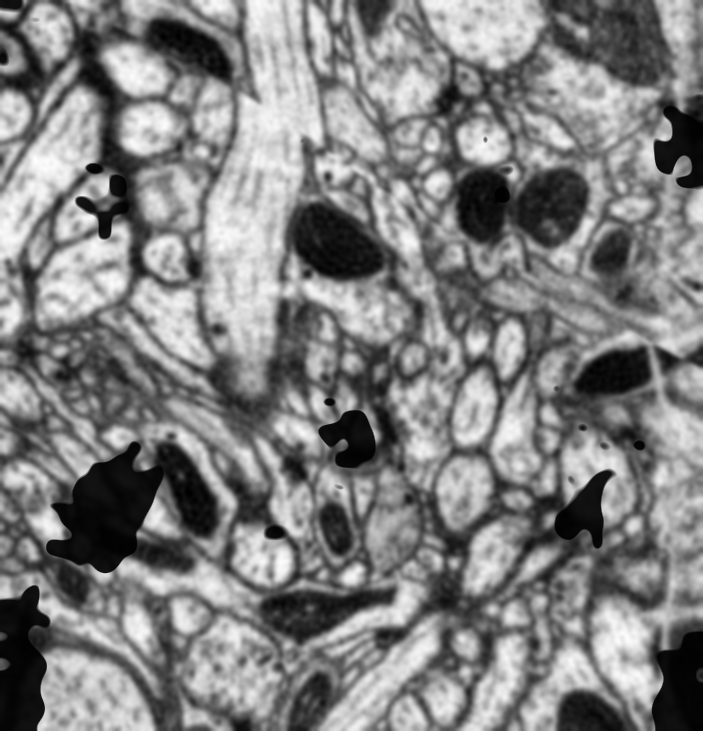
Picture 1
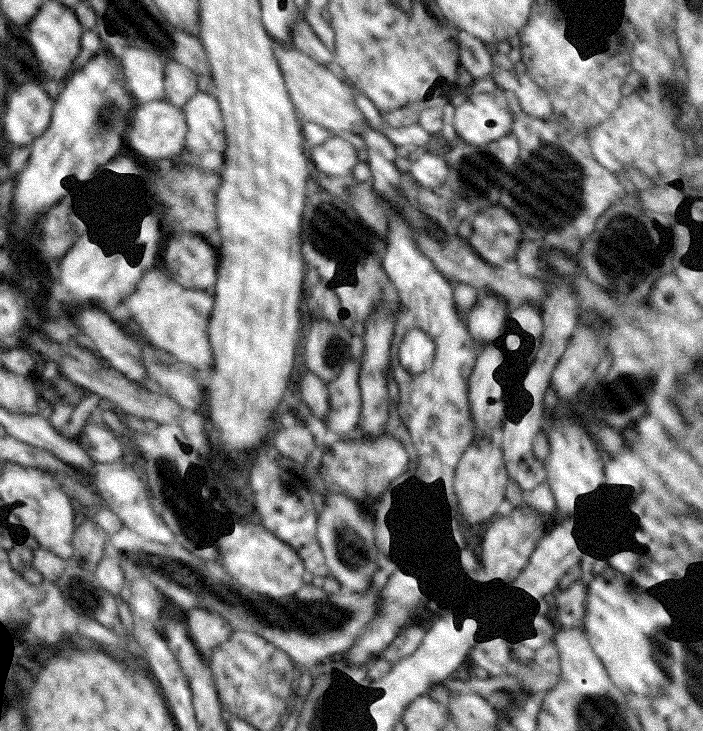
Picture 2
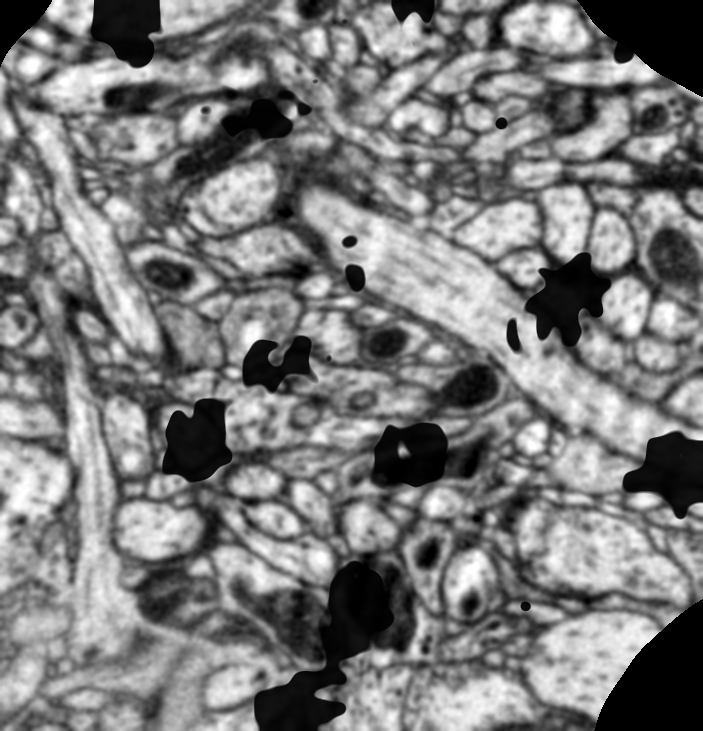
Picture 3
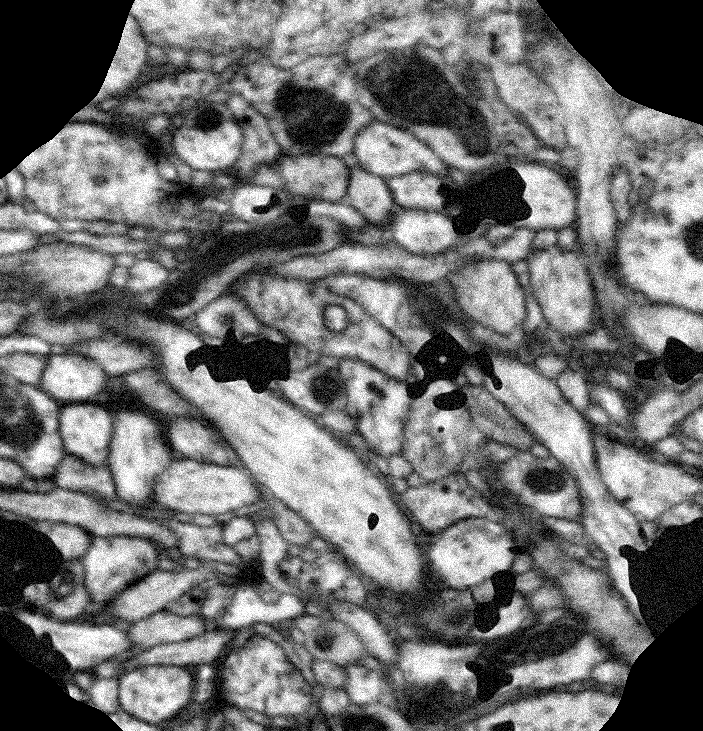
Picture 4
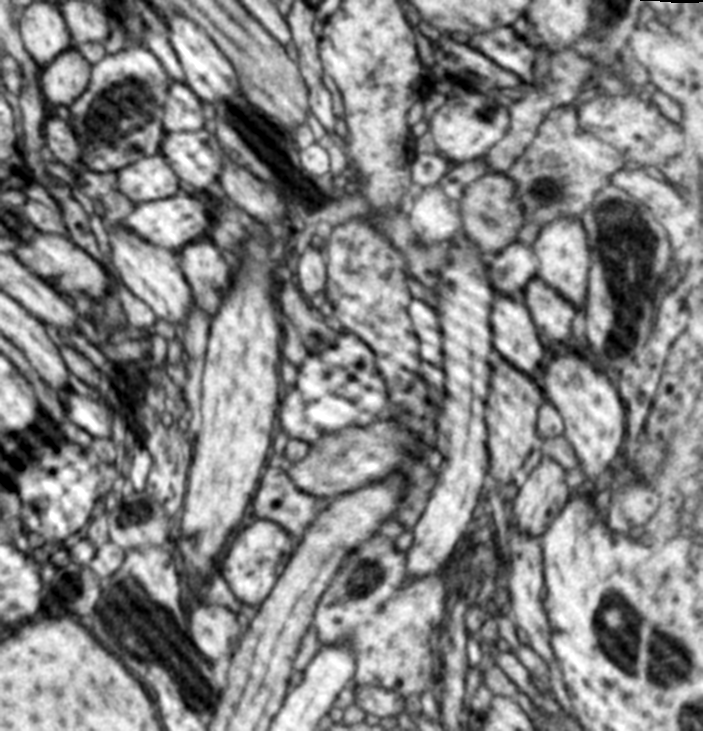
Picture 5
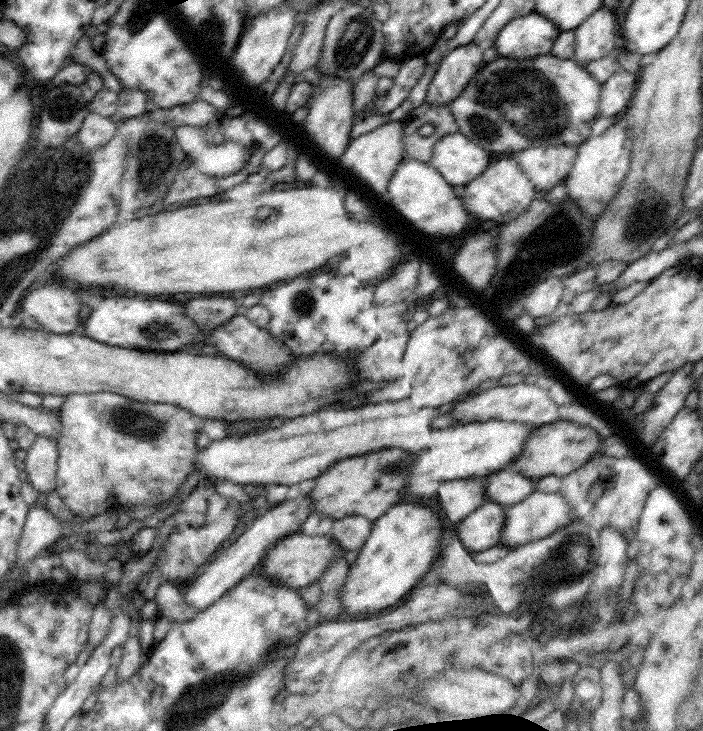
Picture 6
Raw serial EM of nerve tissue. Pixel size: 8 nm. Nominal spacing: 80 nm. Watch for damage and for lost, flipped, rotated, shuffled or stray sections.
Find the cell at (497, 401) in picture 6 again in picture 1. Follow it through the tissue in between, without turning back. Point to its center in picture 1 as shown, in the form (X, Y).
(436, 186)

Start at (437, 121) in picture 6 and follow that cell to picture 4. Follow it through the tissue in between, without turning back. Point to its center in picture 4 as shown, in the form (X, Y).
(74, 475)

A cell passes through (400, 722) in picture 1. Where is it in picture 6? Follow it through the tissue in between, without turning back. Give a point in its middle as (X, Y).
(40, 459)

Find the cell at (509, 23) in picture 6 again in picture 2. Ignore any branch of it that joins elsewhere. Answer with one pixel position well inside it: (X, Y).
(54, 34)

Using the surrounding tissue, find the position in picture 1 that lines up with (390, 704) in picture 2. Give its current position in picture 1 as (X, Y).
(370, 698)

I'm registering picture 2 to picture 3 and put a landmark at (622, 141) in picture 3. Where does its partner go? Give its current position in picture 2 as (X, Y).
(3, 246)

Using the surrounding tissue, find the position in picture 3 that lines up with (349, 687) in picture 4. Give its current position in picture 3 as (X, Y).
(333, 38)

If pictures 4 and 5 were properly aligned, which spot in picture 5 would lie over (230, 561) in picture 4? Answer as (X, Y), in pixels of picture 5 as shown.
(131, 369)

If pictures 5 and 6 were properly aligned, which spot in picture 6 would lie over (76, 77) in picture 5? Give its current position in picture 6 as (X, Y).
(538, 44)

